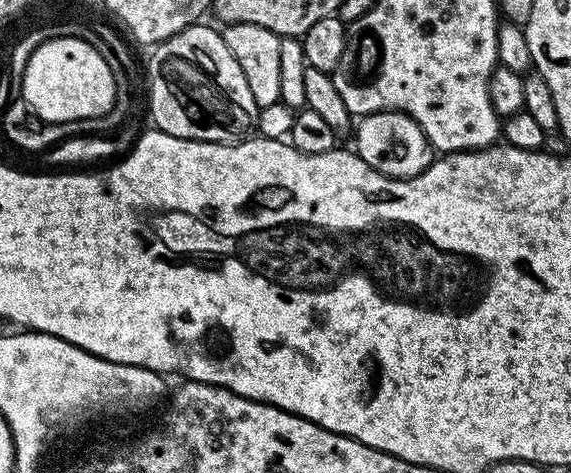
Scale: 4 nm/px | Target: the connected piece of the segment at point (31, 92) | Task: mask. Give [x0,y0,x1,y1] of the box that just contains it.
[20,37,117,123]

